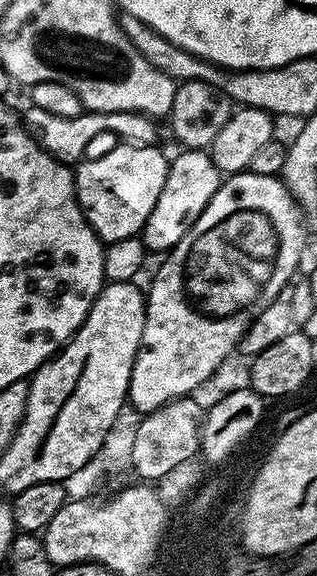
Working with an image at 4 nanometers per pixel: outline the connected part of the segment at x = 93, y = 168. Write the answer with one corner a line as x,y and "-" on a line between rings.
118,145
111,151
103,153
99,159
87,158
77,164
74,171
74,190
78,193
78,203
90,227
99,239
107,244
115,243
121,239
133,239
142,230
148,221
148,213
156,209
156,201
160,197
160,189
164,189
164,181
168,177
170,168
167,156
162,156
154,145

